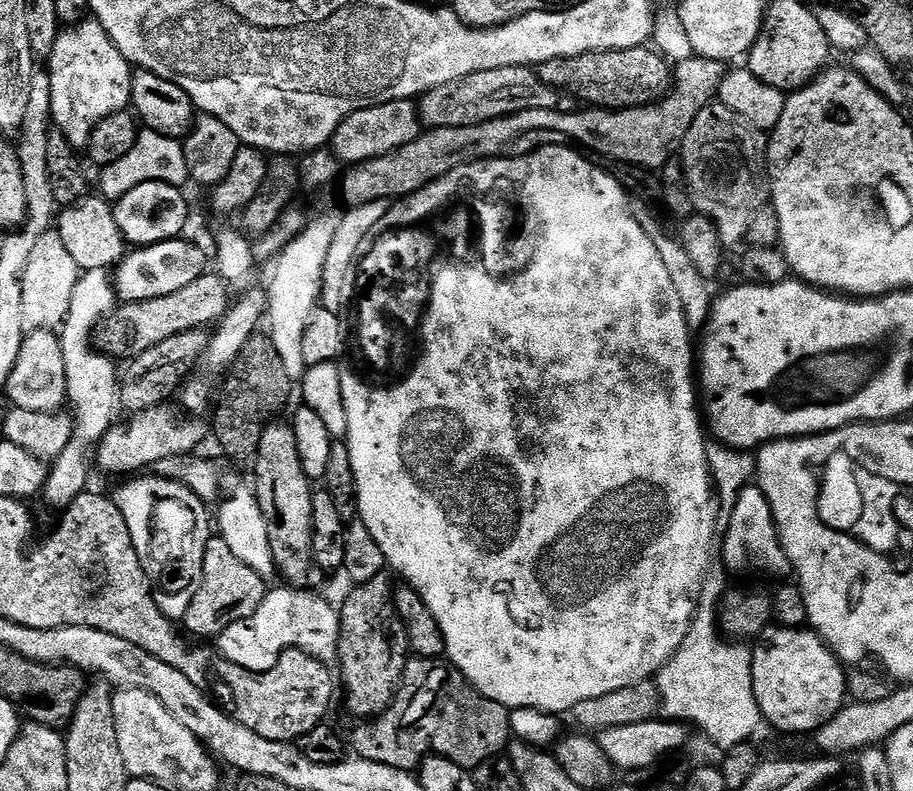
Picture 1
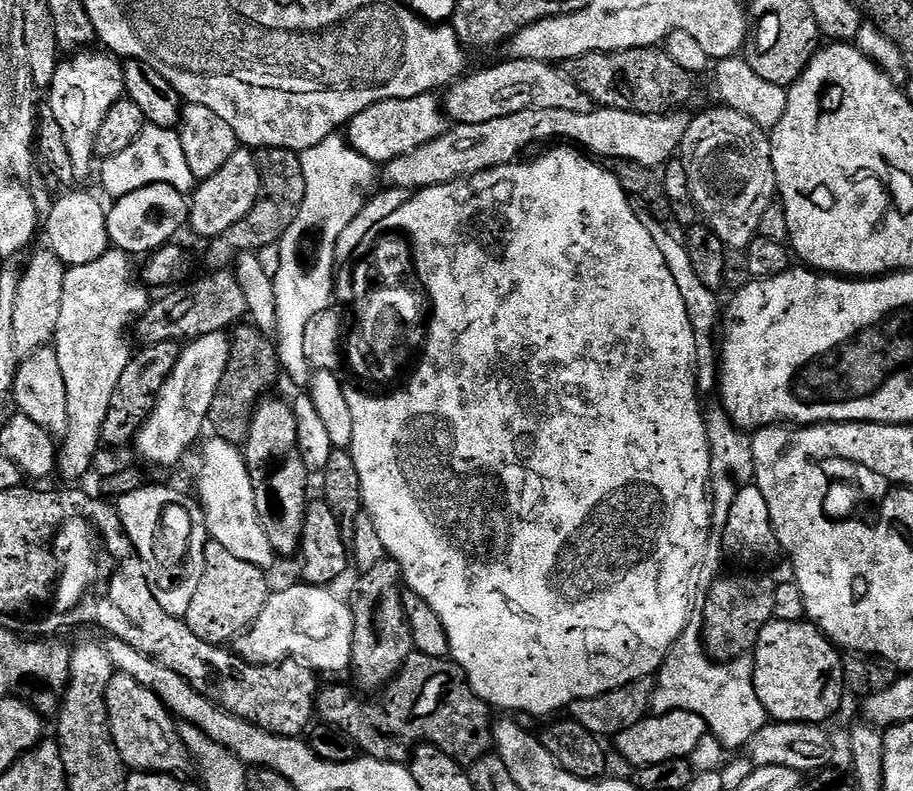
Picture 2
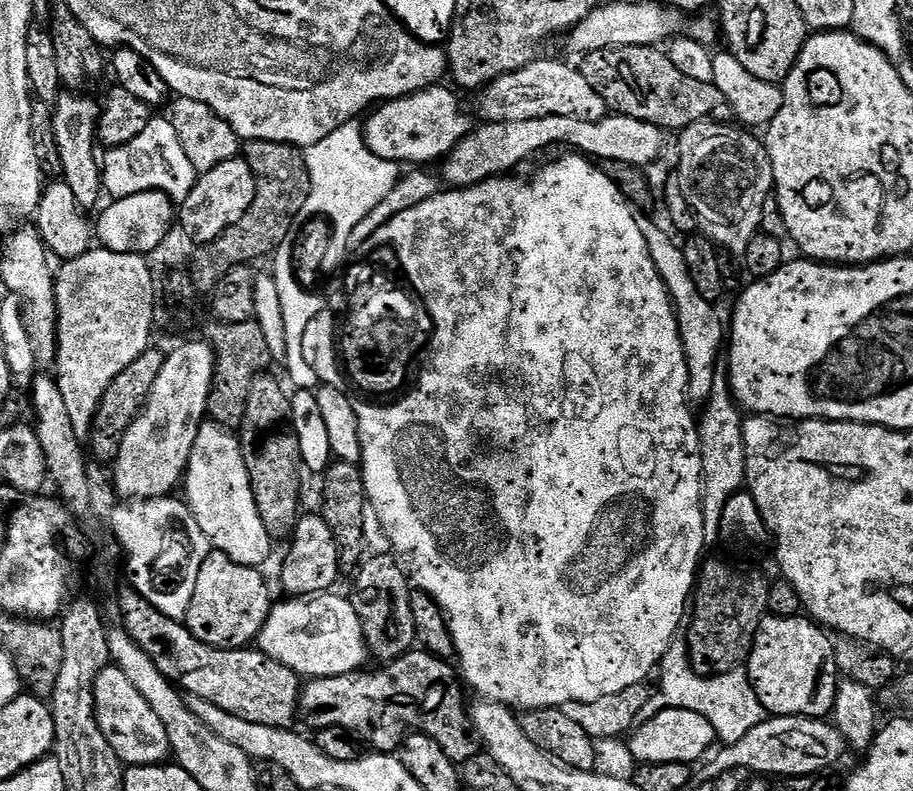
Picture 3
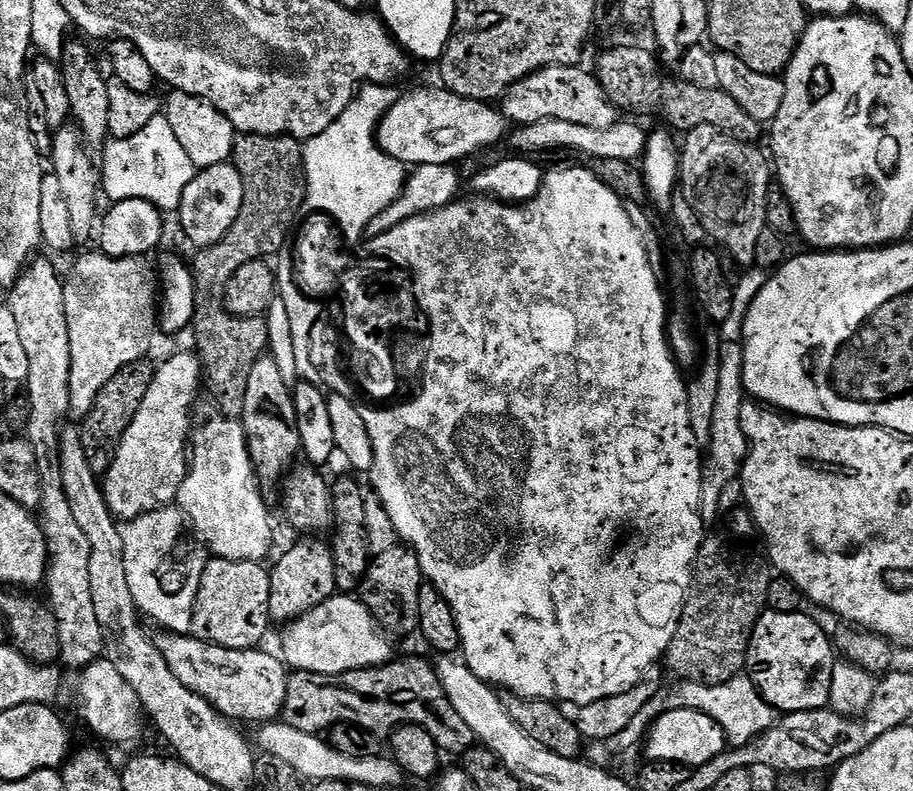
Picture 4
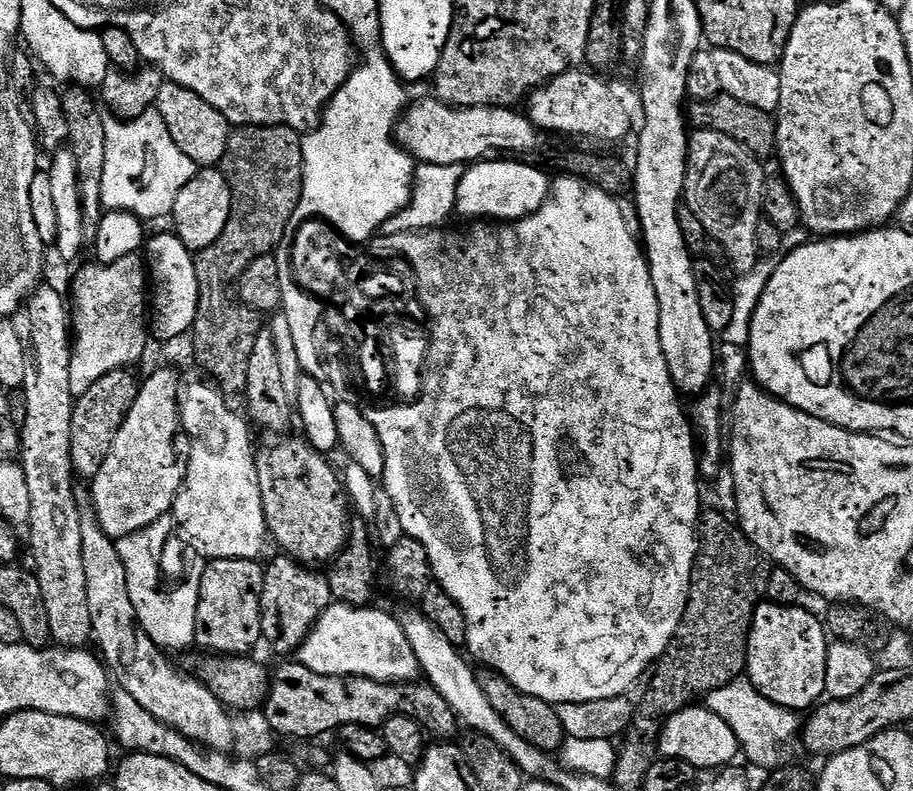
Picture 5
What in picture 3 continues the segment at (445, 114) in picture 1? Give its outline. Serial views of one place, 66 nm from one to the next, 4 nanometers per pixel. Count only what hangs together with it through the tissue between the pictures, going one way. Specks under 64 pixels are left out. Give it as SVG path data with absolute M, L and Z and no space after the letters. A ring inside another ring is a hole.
M537 58L526 66L510 74L502 74L485 88L479 89L476 96L477 121L485 124L498 122L526 122L526 118L578 118L582 122L598 122L609 115L610 109L600 94L590 87L590 82L580 73L579 67L563 64L560 60Z

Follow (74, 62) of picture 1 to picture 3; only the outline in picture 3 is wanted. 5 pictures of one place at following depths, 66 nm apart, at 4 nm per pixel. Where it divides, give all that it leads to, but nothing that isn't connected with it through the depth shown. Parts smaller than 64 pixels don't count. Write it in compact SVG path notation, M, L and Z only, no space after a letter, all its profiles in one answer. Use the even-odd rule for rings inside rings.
M64 94L61 95L60 99L56 101L54 105L54 115L52 118L52 125L54 126L54 138L58 142L58 154L62 158L62 170L64 171L64 175L62 177L63 183L68 184L70 186L70 190L72 191L73 198L76 199L77 205L81 209L84 208L92 208L95 206L96 203L99 202L100 196L102 197L102 168L101 165L98 163L98 156L96 160L96 152L92 149L92 144L95 145L97 143L96 138L96 121L100 119L100 109L101 105L99 103L95 104L94 101L91 100L88 96L80 96L84 94Z

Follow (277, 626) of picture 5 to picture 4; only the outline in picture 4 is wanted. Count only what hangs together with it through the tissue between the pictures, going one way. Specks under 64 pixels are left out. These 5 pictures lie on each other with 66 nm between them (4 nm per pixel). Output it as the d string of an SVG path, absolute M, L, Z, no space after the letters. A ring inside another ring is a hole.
M304 538L301 544L288 548L280 556L280 561L270 568L270 614L273 625L287 626L302 614L322 606L331 596L337 595L334 582L334 558L331 547L320 538Z

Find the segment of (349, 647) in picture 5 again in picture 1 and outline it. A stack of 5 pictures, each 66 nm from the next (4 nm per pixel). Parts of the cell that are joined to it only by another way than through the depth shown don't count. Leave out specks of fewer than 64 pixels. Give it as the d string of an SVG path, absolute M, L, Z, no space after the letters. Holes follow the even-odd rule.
M279 586L265 591L264 600L248 620L234 622L222 635L215 637L219 655L234 666L247 672L265 672L275 666L276 660L286 650L297 648L316 660L332 662L337 659L340 646L340 614L320 596L309 590Z

